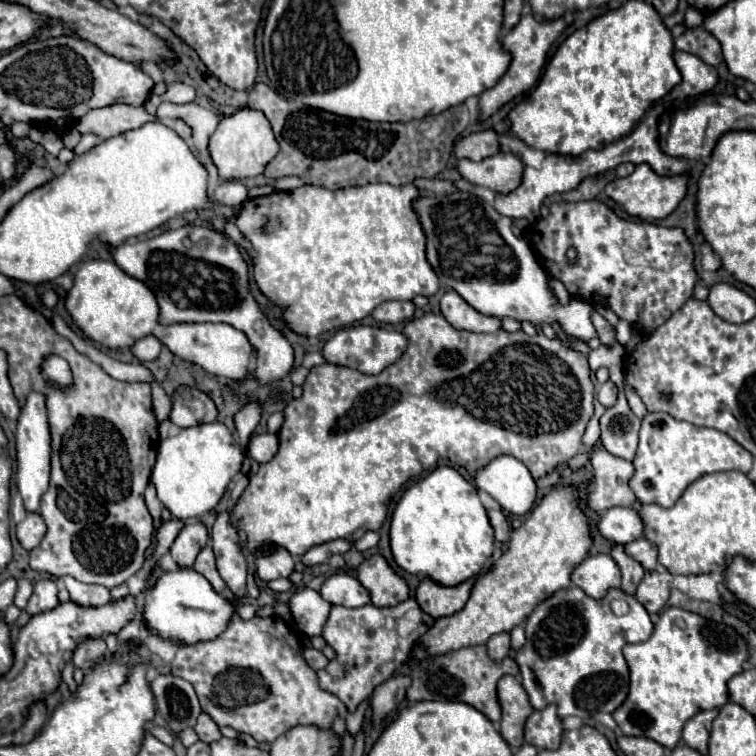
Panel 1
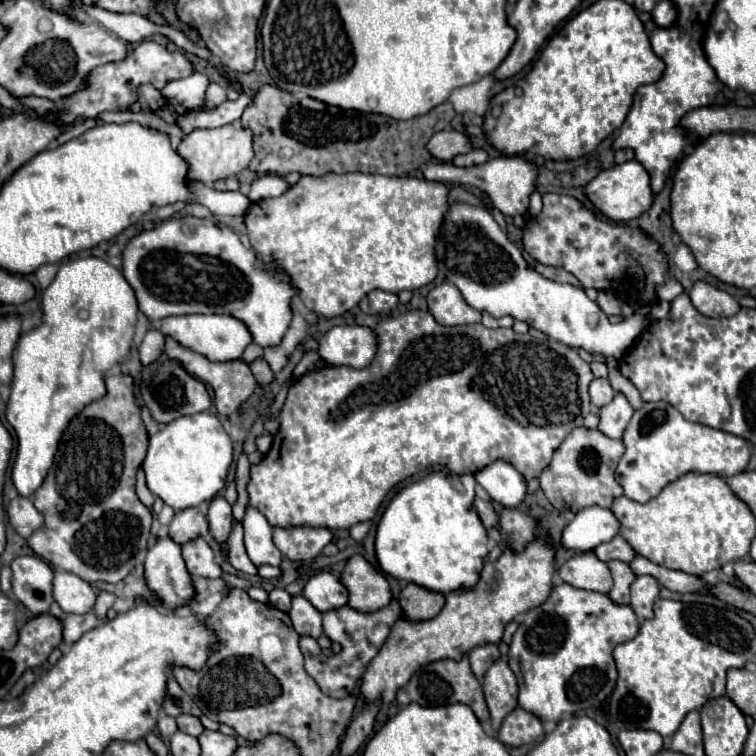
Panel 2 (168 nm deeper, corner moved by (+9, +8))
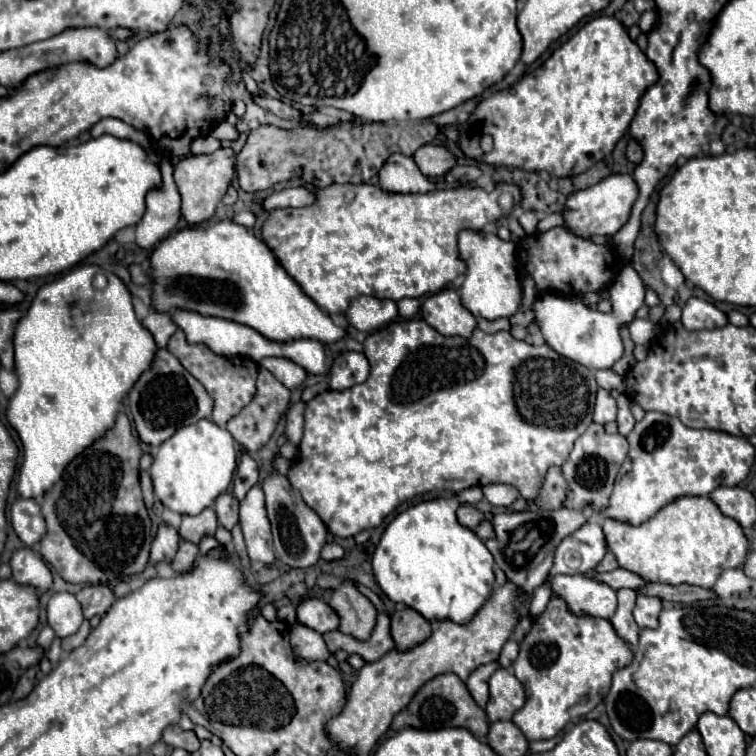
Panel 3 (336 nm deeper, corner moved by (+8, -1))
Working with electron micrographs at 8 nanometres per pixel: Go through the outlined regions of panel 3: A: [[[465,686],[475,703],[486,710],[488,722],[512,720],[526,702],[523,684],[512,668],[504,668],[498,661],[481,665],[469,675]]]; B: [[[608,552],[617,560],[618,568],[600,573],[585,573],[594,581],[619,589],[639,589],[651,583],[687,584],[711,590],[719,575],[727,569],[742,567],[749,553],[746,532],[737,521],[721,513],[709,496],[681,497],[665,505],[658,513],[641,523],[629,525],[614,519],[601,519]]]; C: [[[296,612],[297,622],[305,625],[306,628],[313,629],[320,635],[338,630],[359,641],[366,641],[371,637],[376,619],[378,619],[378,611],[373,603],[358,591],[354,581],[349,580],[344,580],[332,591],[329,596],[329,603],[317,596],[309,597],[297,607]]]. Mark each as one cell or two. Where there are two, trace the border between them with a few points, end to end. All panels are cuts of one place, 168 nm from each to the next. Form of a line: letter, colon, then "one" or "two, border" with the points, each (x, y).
A: two, border (500, 666), (487, 681), (488, 698), (485, 706), (486, 709)
B: two, border (618, 568), (630, 570), (647, 582)
C: two, border (328, 603), (328, 606), (338, 616), (338, 629)

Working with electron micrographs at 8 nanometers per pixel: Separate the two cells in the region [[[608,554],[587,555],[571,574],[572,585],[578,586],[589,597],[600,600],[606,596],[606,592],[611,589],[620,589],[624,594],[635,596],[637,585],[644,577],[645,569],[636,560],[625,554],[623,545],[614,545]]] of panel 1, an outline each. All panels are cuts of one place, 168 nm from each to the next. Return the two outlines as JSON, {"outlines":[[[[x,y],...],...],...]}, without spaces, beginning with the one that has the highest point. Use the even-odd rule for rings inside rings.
{"outlines":[[[[614,545],[610,552],[611,558],[615,560],[619,570],[621,570],[622,583],[620,590],[624,594],[635,596],[637,585],[639,585],[642,577],[644,577],[645,569],[636,560],[625,554],[623,545]]],[[[608,554],[587,555],[571,574],[572,585],[578,586],[589,597],[600,600],[611,589],[620,589],[621,570]]]]}

